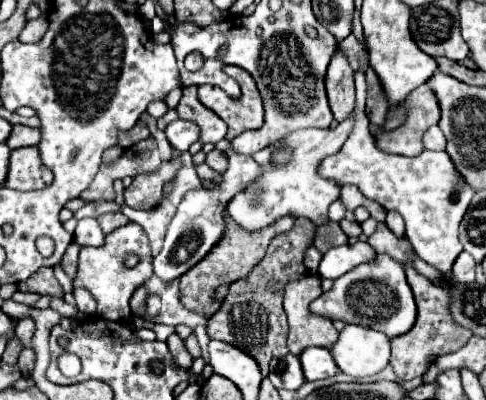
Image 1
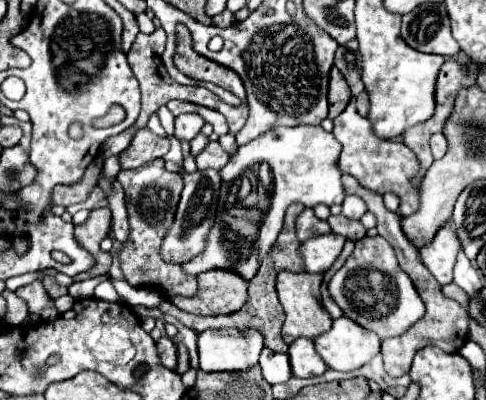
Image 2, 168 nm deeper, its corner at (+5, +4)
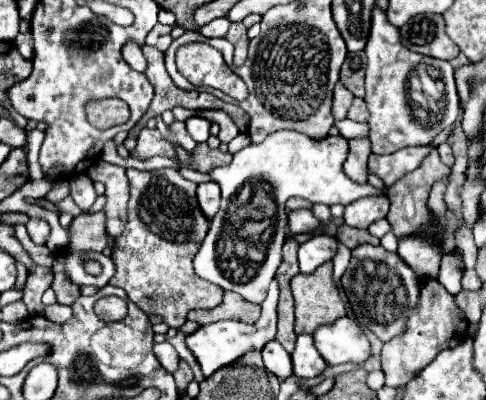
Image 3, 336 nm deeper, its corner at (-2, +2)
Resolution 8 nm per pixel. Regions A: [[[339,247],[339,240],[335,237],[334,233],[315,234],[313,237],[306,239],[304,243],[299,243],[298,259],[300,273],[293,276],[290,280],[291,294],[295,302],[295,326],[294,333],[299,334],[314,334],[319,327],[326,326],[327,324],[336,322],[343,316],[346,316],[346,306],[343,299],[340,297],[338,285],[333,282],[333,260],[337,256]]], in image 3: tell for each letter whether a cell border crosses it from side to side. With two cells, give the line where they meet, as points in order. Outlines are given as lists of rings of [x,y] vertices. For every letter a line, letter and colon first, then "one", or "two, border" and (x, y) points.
A: two, border (330, 261), (326, 261), (310, 273), (300, 273)

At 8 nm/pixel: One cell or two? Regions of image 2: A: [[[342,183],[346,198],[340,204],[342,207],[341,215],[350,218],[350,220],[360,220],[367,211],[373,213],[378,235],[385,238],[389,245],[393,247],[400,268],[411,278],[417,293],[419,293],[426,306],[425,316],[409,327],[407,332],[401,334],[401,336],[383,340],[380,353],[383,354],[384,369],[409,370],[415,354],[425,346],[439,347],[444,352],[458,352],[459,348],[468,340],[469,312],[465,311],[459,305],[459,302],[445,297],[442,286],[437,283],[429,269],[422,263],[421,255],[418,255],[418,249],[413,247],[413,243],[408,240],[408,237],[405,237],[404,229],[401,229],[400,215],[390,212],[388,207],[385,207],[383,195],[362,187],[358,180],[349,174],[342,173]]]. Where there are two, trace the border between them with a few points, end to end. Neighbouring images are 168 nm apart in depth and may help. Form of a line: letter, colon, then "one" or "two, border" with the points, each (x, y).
A: two, border (346, 195), (357, 195), (364, 202), (368, 210)

